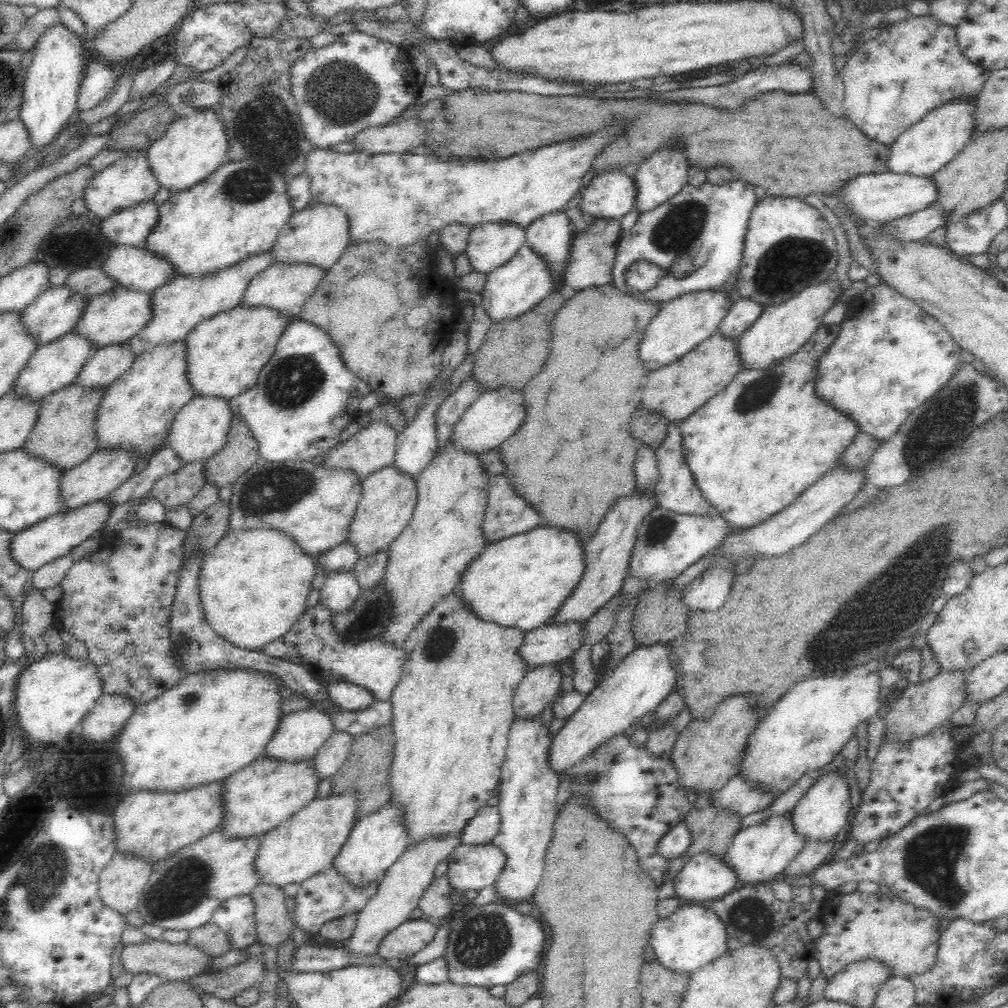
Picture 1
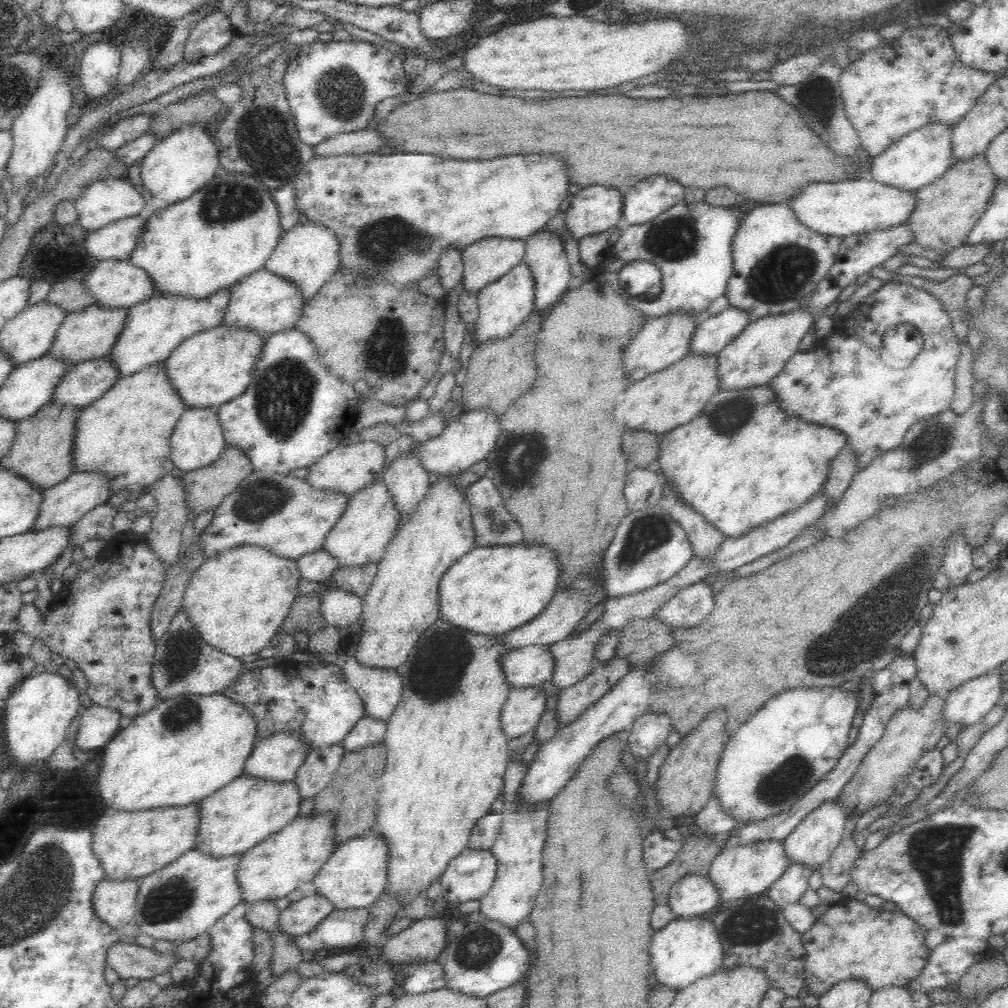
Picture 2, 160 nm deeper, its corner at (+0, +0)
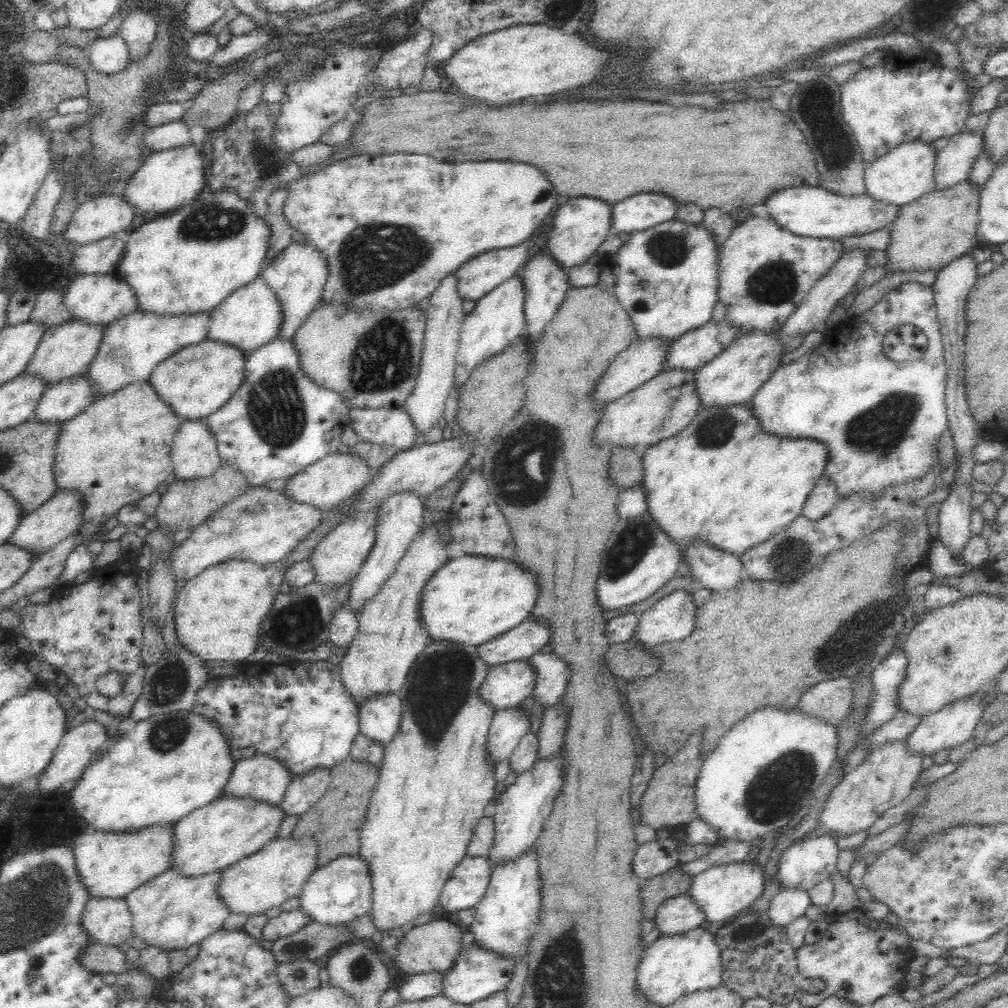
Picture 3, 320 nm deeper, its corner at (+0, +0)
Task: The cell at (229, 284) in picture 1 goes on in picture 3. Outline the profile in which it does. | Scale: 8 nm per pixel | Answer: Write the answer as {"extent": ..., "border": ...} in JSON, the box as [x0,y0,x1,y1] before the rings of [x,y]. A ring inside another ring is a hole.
{"extent":[86,311,210,397],"border":[[[132,311],[132,314],[113,320],[103,328],[100,348],[86,368],[86,377],[96,387],[96,396],[103,397],[129,384],[148,381],[148,375],[169,356],[206,339],[210,312],[193,315],[156,315]]]}

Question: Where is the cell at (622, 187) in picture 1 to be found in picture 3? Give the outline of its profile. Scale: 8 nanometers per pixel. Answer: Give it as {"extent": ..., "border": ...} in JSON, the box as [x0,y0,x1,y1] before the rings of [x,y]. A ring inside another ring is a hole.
{"extent":[538,196,612,274],"border":[[[586,196],[570,198],[566,204],[557,208],[552,229],[546,234],[544,245],[538,253],[548,253],[568,274],[572,268],[588,264],[591,256],[598,254],[598,246],[609,236],[611,224],[612,207],[606,202]]]}

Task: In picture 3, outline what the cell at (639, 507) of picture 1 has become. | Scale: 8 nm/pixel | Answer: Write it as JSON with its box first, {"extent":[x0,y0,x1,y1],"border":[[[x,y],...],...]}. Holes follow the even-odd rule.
{"extent":[476,618,551,668],"border":[[[529,618],[512,630],[496,636],[496,639],[476,647],[477,656],[489,668],[530,659],[549,642],[551,634],[547,624]]]}

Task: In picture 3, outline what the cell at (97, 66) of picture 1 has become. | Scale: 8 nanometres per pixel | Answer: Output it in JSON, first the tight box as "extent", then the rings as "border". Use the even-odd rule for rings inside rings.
{"extent":[85,32,130,74],"border":[[[119,32],[106,37],[101,36],[85,51],[90,65],[104,74],[120,72],[130,62],[128,45]]]}

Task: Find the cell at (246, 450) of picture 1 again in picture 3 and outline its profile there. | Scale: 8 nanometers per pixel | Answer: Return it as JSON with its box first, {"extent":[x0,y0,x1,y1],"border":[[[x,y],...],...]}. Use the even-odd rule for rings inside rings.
{"extent":[155,464,249,531],"border":[[[221,464],[214,474],[203,479],[191,481],[174,480],[168,485],[166,492],[161,495],[161,500],[155,510],[155,518],[158,526],[165,530],[181,531],[194,530],[202,524],[213,512],[216,512],[225,504],[231,503],[237,496],[243,495],[249,489],[249,484],[244,480],[244,475],[228,465]]]}

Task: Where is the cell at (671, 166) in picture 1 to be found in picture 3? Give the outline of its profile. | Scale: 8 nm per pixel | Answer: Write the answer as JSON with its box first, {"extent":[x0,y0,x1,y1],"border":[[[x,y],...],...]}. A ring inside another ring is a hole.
{"extent":[610,193,678,236],"border":[[[641,193],[612,206],[610,234],[620,236],[666,223],[676,216],[678,204],[662,194]]]}

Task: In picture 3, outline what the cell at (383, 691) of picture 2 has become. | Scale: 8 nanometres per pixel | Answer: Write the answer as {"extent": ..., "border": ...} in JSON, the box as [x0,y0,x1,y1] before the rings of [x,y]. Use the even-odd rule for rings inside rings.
{"extent":[359,693,401,748],"border":[[[396,693],[372,697],[359,708],[359,732],[372,743],[388,748],[400,728],[401,712]]]}

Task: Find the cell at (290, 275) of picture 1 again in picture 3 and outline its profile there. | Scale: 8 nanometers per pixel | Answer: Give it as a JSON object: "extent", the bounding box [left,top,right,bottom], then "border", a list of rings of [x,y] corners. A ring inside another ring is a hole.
{"extent":[206,276,281,354],"border":[[[260,276],[232,292],[218,307],[210,311],[206,339],[232,345],[244,351],[244,354],[249,354],[255,348],[276,339],[276,334],[280,330],[281,317],[280,303],[274,291]]]}

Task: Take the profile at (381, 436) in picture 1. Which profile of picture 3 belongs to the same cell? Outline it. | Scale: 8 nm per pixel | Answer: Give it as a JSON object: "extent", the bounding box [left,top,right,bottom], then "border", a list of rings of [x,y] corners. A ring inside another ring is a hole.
{"extent":[282,450,373,511],"border":[[[341,450],[317,460],[302,472],[290,477],[282,489],[282,493],[288,499],[292,499],[294,503],[302,503],[321,511],[329,511],[359,492],[370,479],[373,471],[366,465],[366,461],[362,457],[352,455],[347,450]]]}

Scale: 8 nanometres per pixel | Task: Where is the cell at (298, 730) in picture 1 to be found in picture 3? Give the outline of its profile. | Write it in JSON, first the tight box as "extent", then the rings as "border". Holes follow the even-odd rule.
{"extent":[220,756,292,807],"border":[[[256,756],[234,763],[220,797],[248,797],[280,807],[292,779],[288,769],[278,760],[270,756]]]}

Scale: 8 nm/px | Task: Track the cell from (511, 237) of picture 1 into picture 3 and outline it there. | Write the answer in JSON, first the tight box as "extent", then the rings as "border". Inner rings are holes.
{"extent":[455,240,533,301],"border":[[[528,240],[510,248],[488,251],[474,256],[455,272],[456,290],[463,301],[477,301],[500,283],[512,279],[526,262],[533,246]]]}

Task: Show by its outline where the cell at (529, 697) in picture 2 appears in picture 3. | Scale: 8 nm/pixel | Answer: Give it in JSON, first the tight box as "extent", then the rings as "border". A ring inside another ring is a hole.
{"extent":[485,706,529,766],"border":[[[519,706],[494,713],[485,741],[485,752],[494,766],[510,758],[529,728],[528,716]]]}

